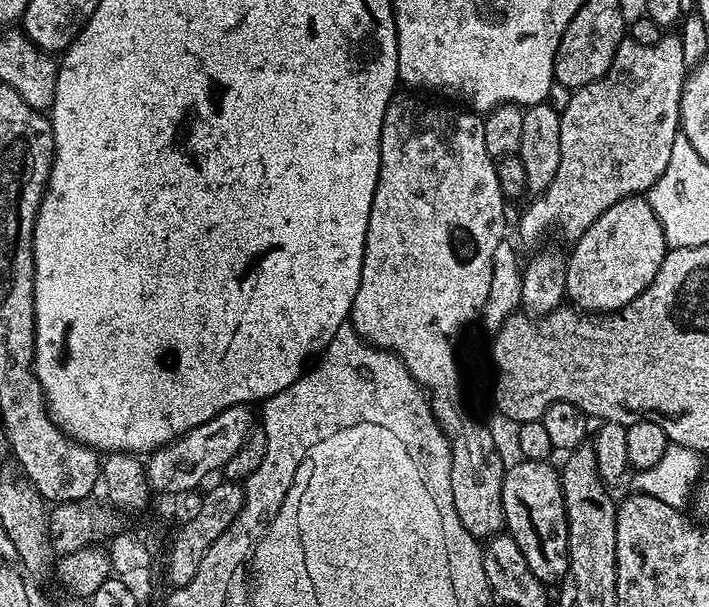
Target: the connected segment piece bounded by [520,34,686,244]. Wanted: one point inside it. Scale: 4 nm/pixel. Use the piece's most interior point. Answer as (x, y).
(617, 132)

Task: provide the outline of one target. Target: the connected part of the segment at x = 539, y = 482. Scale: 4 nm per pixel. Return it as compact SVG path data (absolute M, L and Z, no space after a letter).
M522 459L516 465L509 467L504 473L502 482L502 506L504 507L504 528L507 535L518 542L518 550L526 558L530 570L545 585L552 586L564 579L568 573L568 519L566 518L566 506L564 495L560 485L559 471L551 468L548 460Z

